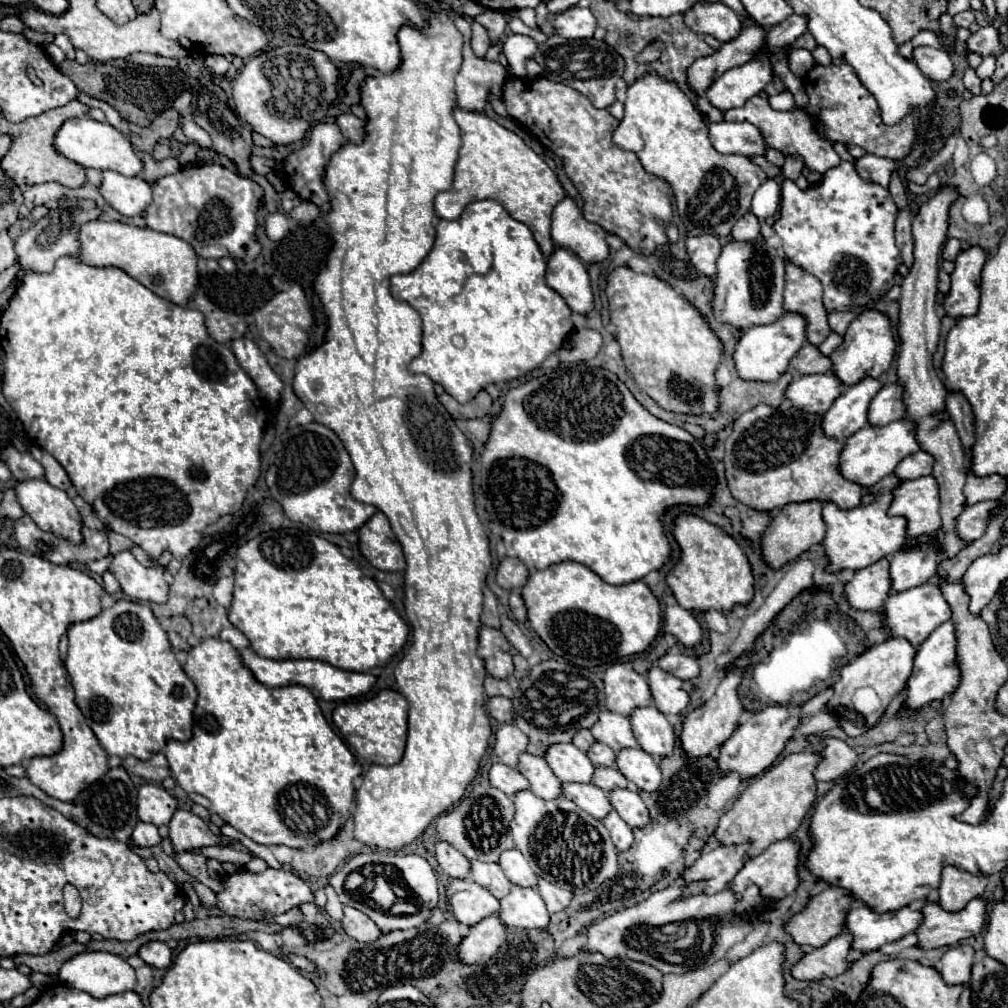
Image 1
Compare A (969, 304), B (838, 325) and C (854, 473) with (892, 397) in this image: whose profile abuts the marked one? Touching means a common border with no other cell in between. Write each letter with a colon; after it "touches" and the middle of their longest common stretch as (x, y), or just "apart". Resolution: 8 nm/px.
A: apart
B: apart
C: touches (884, 424)

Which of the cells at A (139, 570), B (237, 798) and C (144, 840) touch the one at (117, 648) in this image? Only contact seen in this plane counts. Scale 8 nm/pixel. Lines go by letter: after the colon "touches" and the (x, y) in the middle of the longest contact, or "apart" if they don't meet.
A: touches (139, 602)
B: touches (192, 712)
C: apart

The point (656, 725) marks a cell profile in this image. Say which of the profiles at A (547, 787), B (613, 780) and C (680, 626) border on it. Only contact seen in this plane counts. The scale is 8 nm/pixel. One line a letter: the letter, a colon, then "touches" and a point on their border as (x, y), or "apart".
A: apart
B: apart
C: apart

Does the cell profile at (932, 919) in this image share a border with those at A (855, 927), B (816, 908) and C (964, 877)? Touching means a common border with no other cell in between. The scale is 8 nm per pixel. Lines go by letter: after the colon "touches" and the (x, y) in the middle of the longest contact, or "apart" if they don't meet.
A: touches (919, 923)
B: apart
C: touches (959, 909)

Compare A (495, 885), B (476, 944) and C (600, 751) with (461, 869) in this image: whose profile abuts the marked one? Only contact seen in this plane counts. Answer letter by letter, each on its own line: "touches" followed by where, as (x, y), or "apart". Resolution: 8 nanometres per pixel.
A: touches (469, 869)
B: apart
C: apart

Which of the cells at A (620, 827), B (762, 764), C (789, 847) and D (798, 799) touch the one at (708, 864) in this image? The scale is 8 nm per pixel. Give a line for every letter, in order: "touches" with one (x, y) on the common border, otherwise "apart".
A: apart
B: apart
C: touches (734, 875)
D: touches (736, 844)

